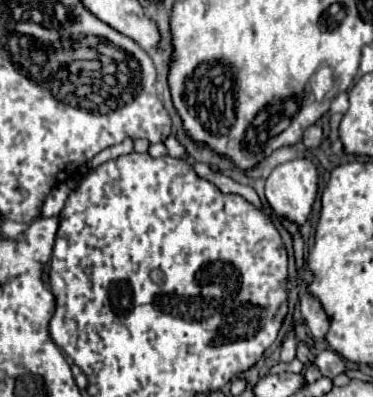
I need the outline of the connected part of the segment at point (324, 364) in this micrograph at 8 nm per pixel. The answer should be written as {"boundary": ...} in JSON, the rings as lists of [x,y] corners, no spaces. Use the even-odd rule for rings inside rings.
{"boundary":[[[325,349],[323,353],[320,353],[319,357],[315,359],[315,363],[317,363],[317,367],[321,369],[321,373],[323,373],[325,377],[331,377],[331,379],[337,377],[339,373],[343,373],[343,371],[347,369],[343,357],[330,349]]]}

